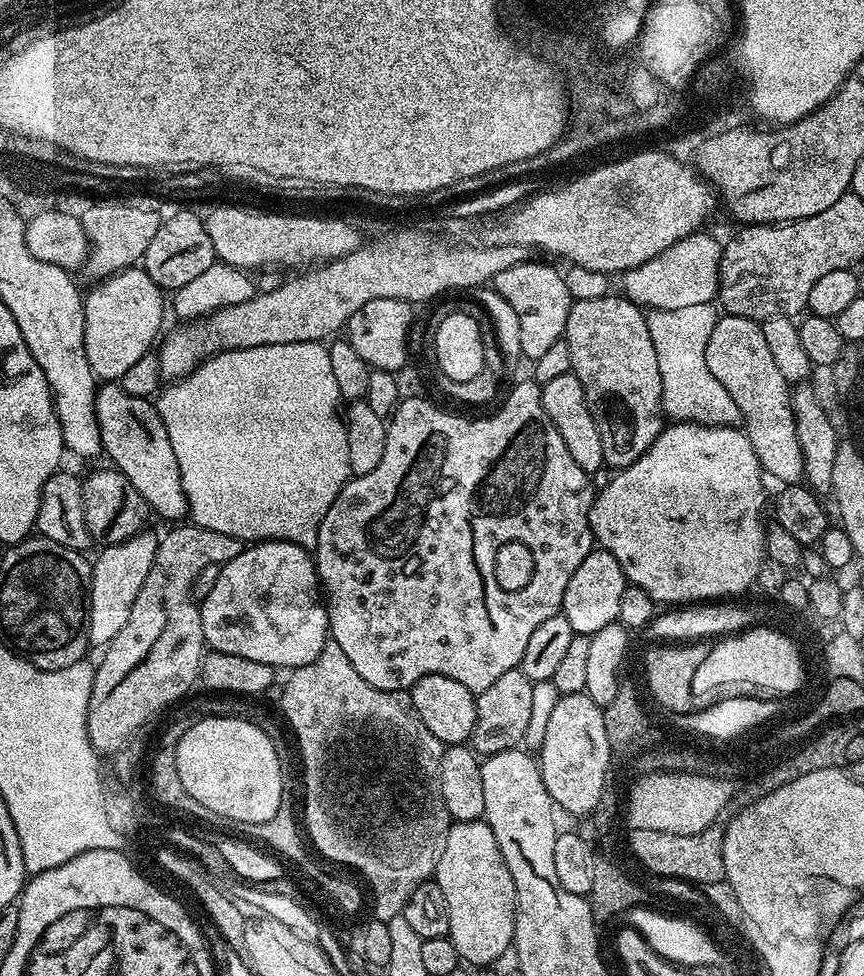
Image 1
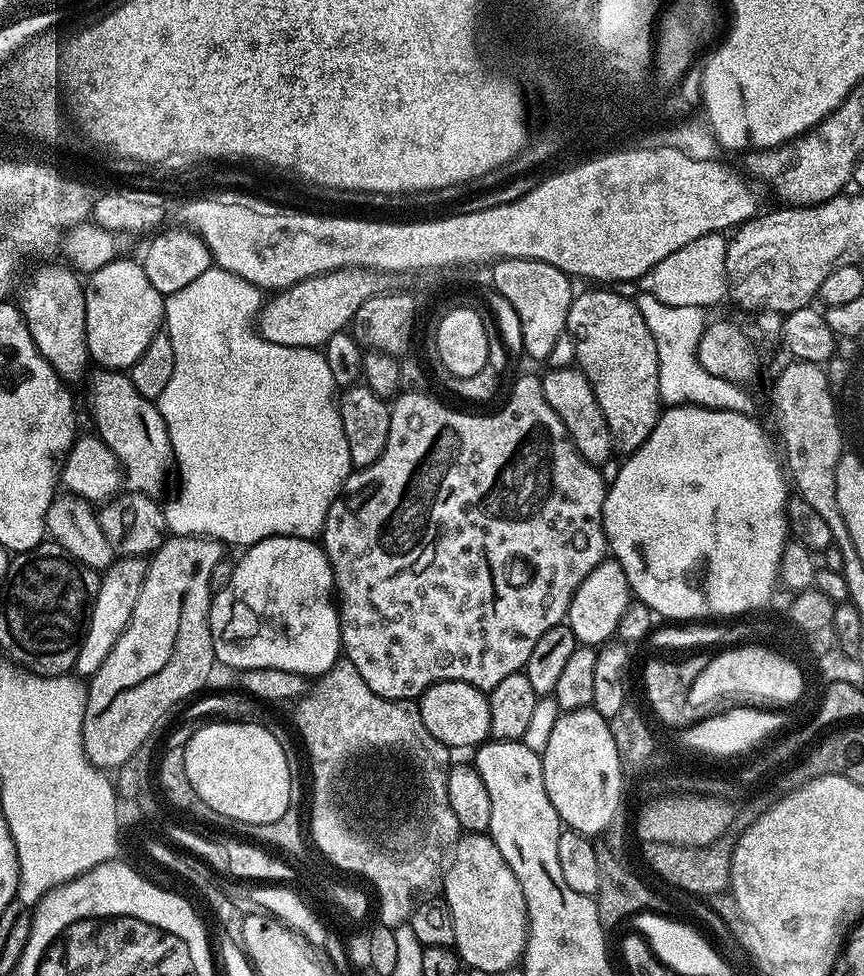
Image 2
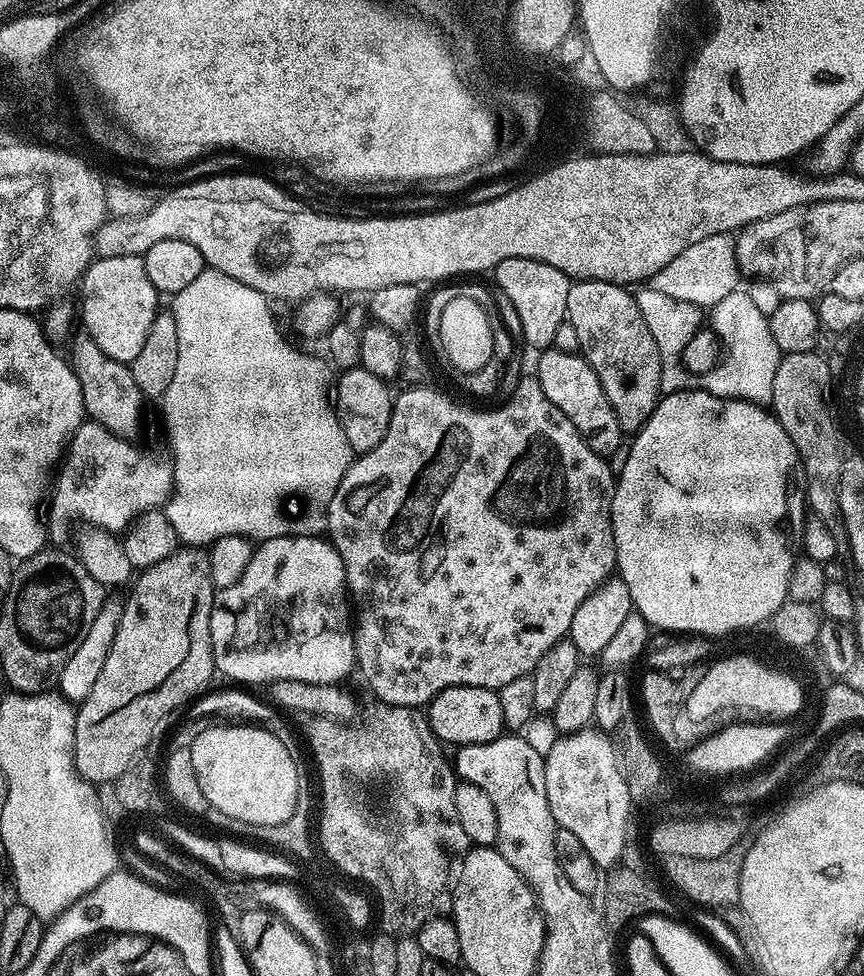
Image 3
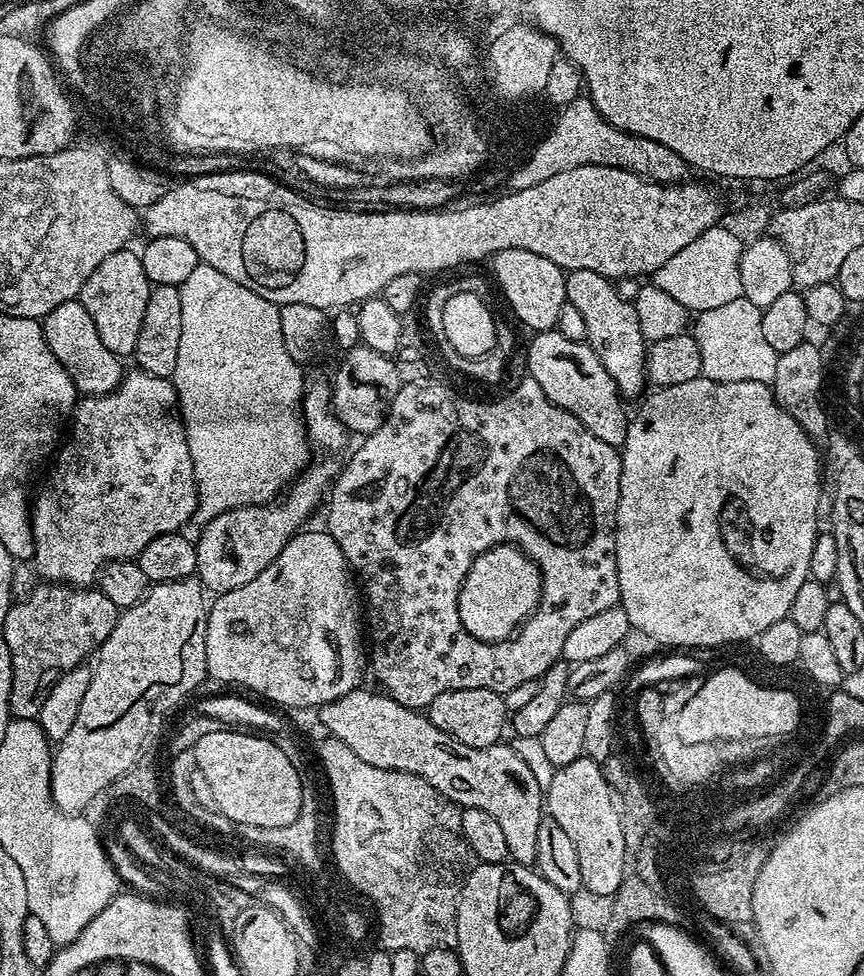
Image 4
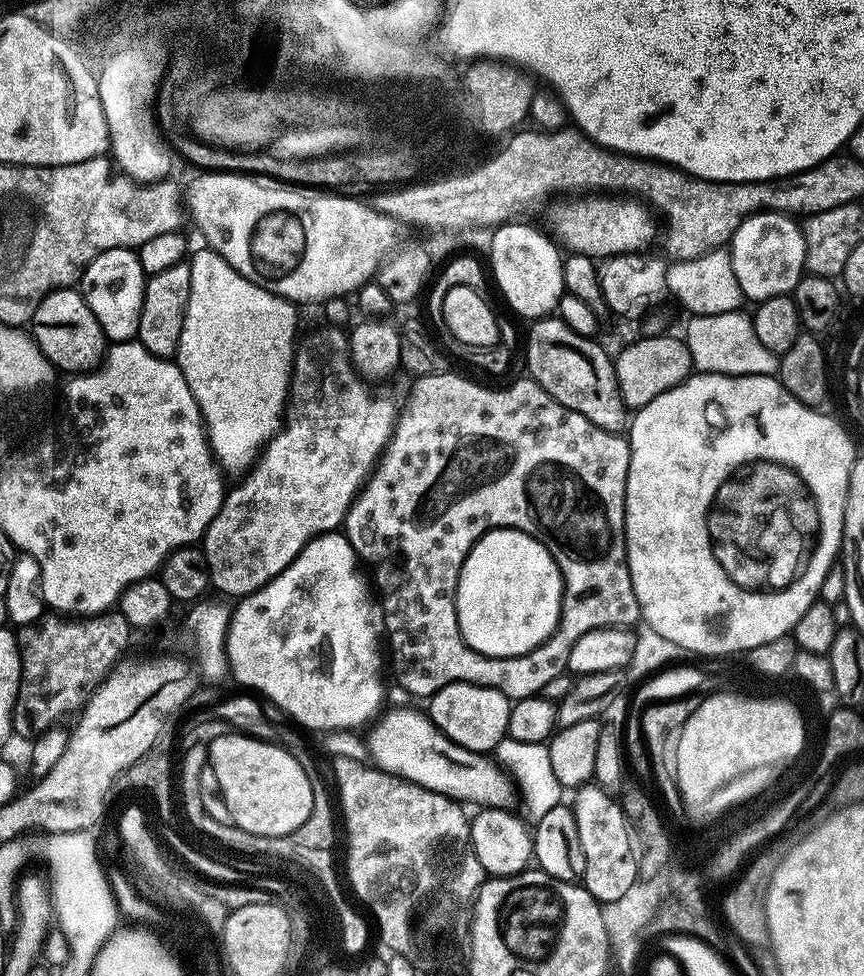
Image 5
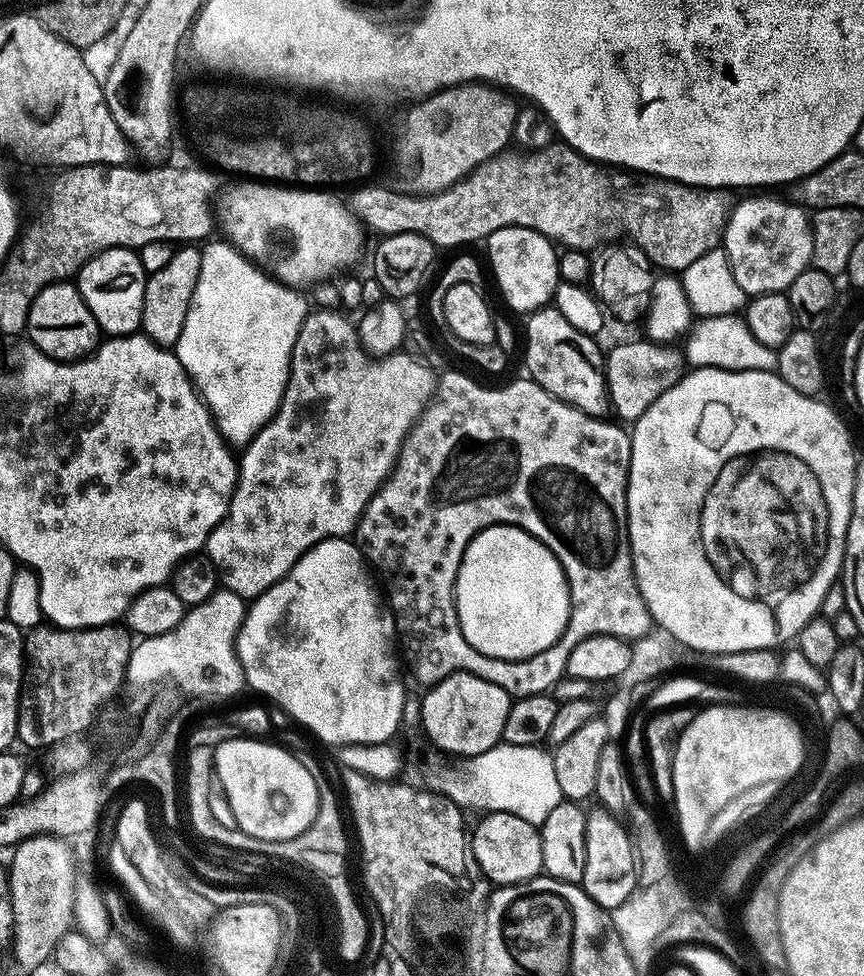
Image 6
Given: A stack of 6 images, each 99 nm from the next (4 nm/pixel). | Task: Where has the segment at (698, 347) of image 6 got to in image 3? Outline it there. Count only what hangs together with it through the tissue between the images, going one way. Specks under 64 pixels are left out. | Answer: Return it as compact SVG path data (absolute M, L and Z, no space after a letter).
M737 290L712 305L710 315L710 328L720 341L722 355L705 376L699 377L699 387L722 400L751 400L761 406L771 405L774 373L778 371L782 354L770 335L768 312L760 309L759 302L750 293Z

